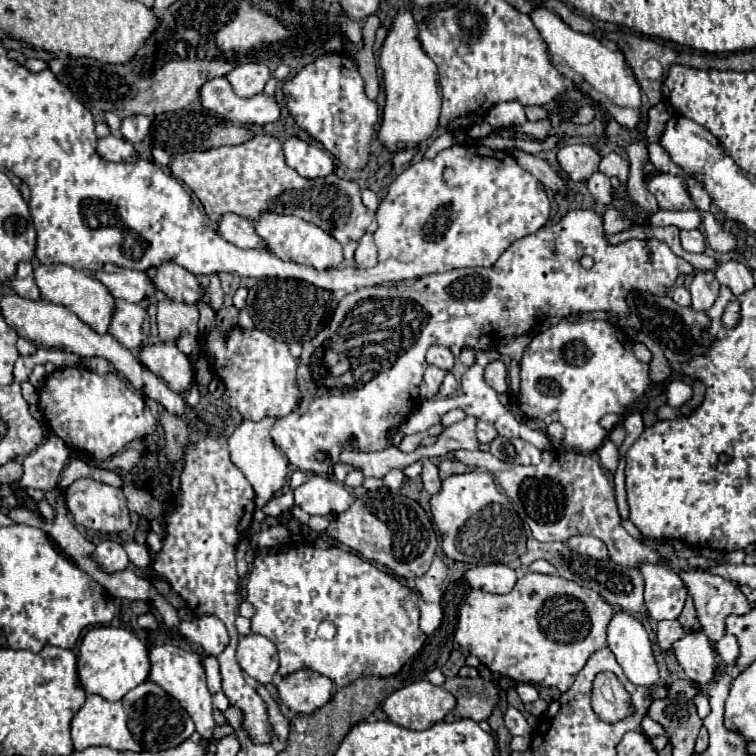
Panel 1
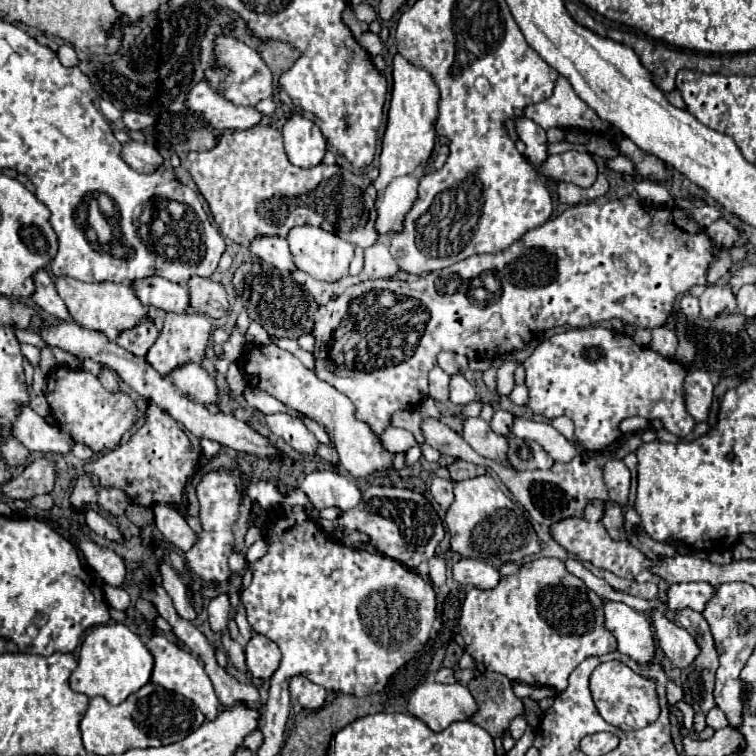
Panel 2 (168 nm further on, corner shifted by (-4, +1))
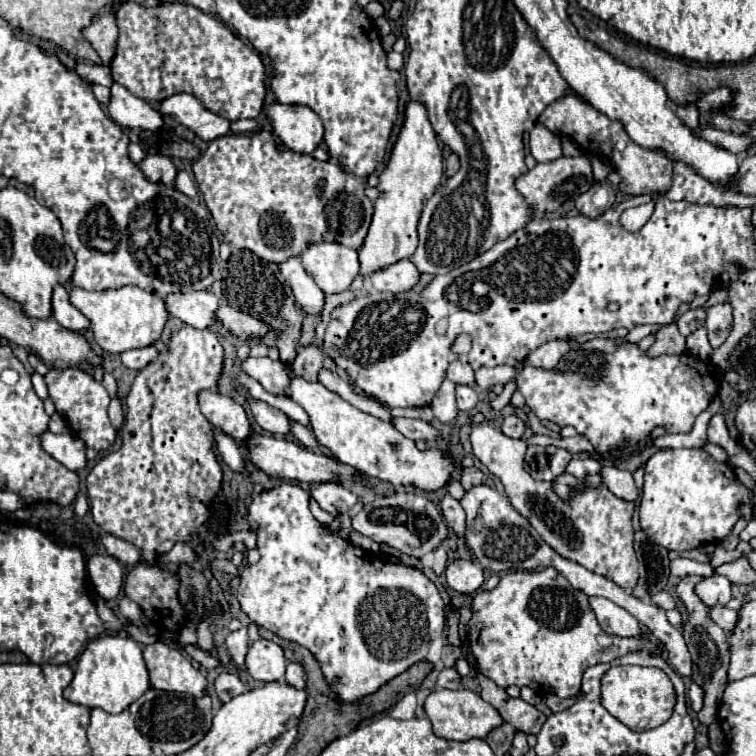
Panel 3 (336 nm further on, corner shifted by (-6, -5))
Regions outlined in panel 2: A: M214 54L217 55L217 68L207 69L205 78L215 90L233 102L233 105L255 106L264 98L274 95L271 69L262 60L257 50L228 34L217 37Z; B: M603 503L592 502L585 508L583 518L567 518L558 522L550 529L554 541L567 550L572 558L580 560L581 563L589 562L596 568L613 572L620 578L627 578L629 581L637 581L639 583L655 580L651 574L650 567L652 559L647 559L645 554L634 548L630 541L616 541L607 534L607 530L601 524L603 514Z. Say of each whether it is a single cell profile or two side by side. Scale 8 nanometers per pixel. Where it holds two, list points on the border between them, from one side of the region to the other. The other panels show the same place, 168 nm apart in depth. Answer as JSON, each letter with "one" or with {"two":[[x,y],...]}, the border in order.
{"A":"one","B":"one"}

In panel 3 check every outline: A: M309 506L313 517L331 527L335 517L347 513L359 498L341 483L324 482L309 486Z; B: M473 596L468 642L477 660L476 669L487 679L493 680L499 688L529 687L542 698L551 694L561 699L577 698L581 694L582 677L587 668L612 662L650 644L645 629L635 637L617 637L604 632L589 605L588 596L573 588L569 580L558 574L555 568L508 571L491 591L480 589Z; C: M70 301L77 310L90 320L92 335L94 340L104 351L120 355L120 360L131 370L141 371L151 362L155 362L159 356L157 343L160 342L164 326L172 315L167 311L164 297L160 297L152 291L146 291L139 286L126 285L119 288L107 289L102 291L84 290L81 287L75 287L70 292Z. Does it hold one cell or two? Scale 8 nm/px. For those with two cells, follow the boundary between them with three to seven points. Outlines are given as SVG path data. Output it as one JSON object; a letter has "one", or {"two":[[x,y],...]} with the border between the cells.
{"A":{"two":[[310,495],[322,509],[334,518]]},"B":"one","C":{"two":[[156,345],[151,344],[126,349],[120,355]]}}

